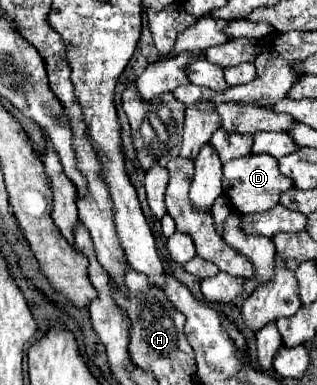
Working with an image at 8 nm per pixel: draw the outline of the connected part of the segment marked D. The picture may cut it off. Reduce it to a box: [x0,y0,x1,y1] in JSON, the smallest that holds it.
[223,154,293,214]

